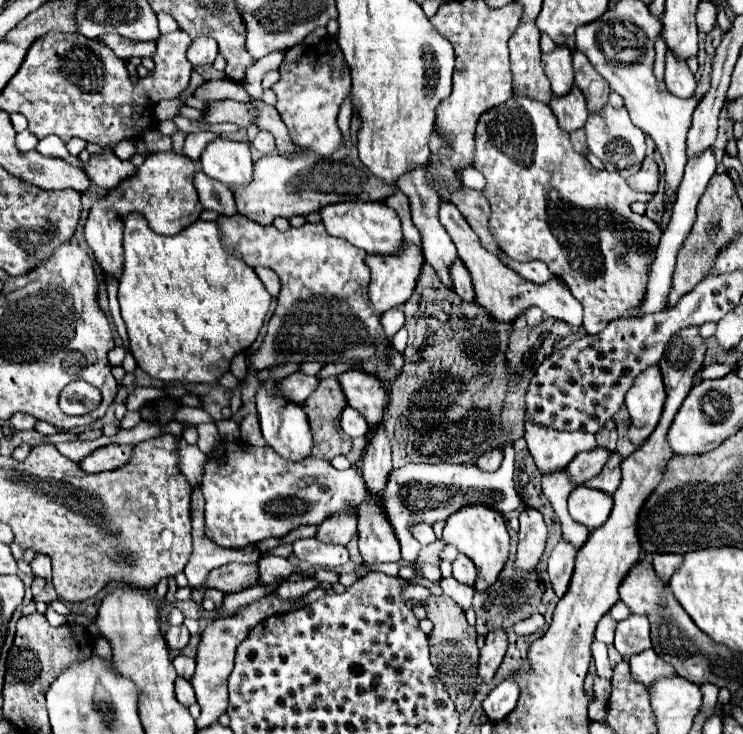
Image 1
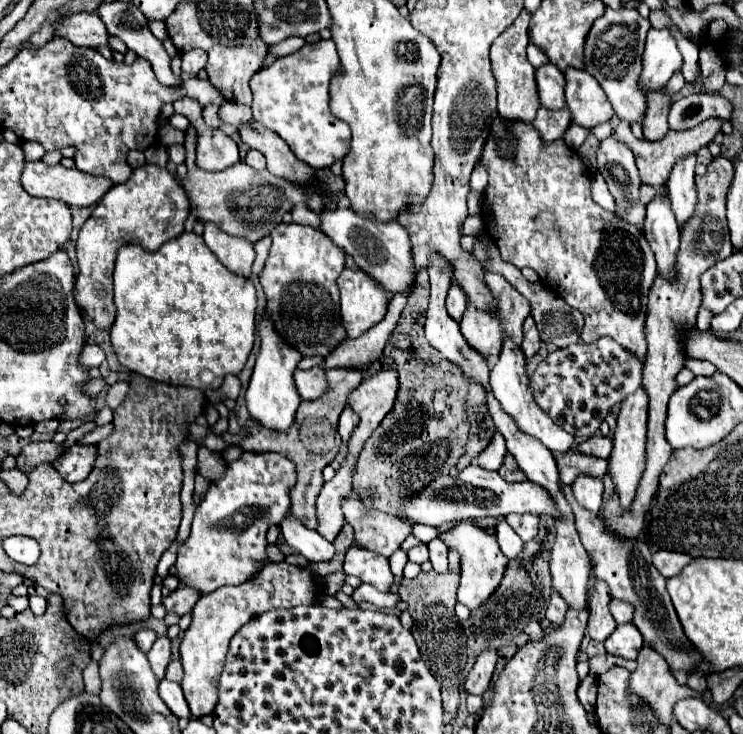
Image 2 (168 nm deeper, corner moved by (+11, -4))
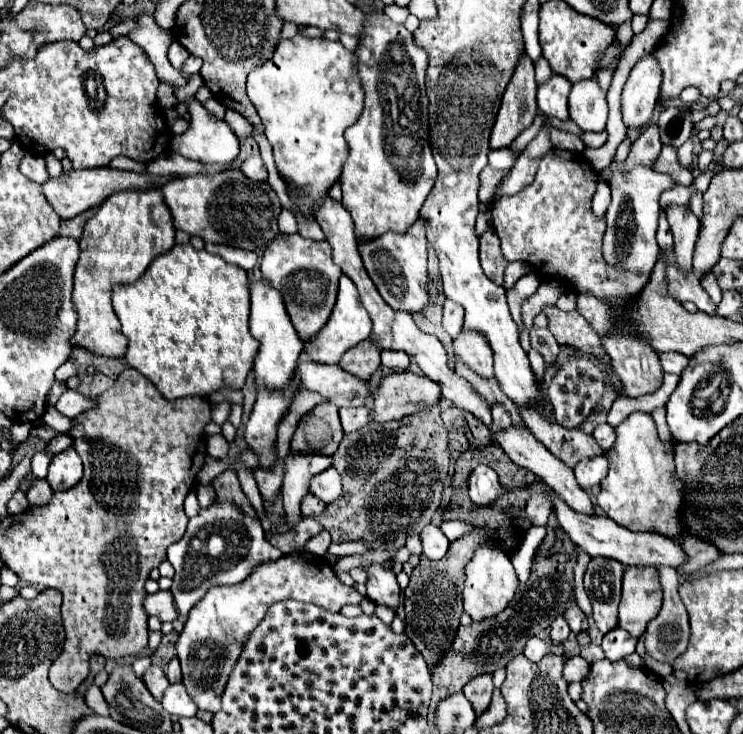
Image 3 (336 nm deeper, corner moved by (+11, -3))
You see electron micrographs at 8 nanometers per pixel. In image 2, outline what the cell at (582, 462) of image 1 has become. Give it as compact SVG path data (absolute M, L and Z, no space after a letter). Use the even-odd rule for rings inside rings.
M590 436L588 440L580 442L576 450L588 456L596 456L596 458L608 458L612 452L612 442L606 436Z

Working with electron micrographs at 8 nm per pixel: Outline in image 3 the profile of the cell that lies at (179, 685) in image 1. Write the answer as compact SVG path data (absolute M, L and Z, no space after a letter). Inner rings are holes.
M174 683L166 689L162 707L174 717L194 717L198 711L196 703L192 701L192 697L188 697L186 687L182 683Z

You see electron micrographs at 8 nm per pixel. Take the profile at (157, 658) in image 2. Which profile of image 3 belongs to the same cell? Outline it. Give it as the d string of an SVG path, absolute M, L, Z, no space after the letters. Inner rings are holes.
M152 665L152 667L146 671L146 675L144 675L144 685L146 685L148 691L152 693L152 697L154 697L156 701L160 701L162 695L164 695L164 691L166 691L166 687L168 687L170 683L168 683L168 679L166 679L166 675L164 675L164 669L158 667L158 665Z

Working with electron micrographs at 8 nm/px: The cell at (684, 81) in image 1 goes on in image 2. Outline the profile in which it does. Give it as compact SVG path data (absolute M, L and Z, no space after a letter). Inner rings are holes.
M656 88L656 92L648 92L648 112L644 120L644 138L654 142L662 140L668 132L668 108L672 104L672 96L664 88Z

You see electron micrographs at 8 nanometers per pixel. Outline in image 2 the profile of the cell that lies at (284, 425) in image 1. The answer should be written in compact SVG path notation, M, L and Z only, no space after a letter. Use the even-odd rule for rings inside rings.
M266 316L262 318L262 324L260 324L260 338L262 338L262 346L260 346L260 354L256 358L250 386L246 390L246 406L248 406L250 416L262 428L272 430L272 432L288 432L294 424L294 416L296 416L296 410L300 404L300 396L296 392L292 374L302 356L300 356L300 352L296 352L294 348L286 346L280 340L280 336L274 332L274 328Z

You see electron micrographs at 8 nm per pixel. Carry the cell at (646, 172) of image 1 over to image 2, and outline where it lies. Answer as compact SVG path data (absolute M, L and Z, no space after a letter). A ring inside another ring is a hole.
M708 118L708 120L704 120L704 124L698 124L692 130L684 130L684 132L672 132L672 130L668 130L668 134L664 136L664 140L660 140L660 142L648 142L648 140L634 138L634 134L632 134L632 130L630 130L630 126L628 126L626 120L616 122L612 134L620 142L624 142L624 144L628 144L632 148L632 152L636 156L636 166L638 166L642 184L660 186L660 184L664 184L668 180L668 174L670 174L672 166L678 162L678 158L684 158L684 156L688 156L692 152L698 152L702 146L708 146L716 138L716 134L722 130L724 122L726 122L724 118Z

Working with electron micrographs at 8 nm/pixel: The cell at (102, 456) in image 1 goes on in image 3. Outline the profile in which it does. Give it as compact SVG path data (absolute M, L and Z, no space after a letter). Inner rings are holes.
M72 447L58 453L52 459L46 481L54 491L66 491L74 487L80 479L82 479L82 461Z

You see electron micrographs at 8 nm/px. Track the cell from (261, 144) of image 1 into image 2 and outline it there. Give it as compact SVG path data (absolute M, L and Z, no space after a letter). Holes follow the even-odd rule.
M248 150L248 154L246 154L246 158L244 158L252 168L256 168L256 170L264 170L266 168L266 160L264 160L264 156L258 152L258 150Z

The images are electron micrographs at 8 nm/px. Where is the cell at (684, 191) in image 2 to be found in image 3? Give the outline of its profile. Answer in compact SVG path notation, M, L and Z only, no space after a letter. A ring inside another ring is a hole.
M670 205L666 209L666 215L674 235L676 263L680 263L680 271L692 271L692 251L696 245L700 223L690 209L684 209L678 205Z

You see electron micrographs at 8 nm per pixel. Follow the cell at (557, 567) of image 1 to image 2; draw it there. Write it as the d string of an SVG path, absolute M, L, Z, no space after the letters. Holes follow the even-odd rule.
M552 590L545 615L552 624L560 624L564 620L564 616L566 616L566 604L555 590Z

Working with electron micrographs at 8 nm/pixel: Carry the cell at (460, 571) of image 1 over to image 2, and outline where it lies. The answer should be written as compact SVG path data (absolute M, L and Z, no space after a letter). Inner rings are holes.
M434 538L432 542L428 542L428 550L430 550L430 562L434 566L436 572L446 572L448 570L448 548L442 540Z

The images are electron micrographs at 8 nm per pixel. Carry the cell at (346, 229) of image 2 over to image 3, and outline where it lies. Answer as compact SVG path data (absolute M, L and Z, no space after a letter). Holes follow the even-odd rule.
M418 219L406 235L384 233L382 237L362 243L360 255L364 267L374 281L382 299L396 311L406 311L410 315L422 313L428 307L428 273L426 273L426 239L424 239L424 221Z

